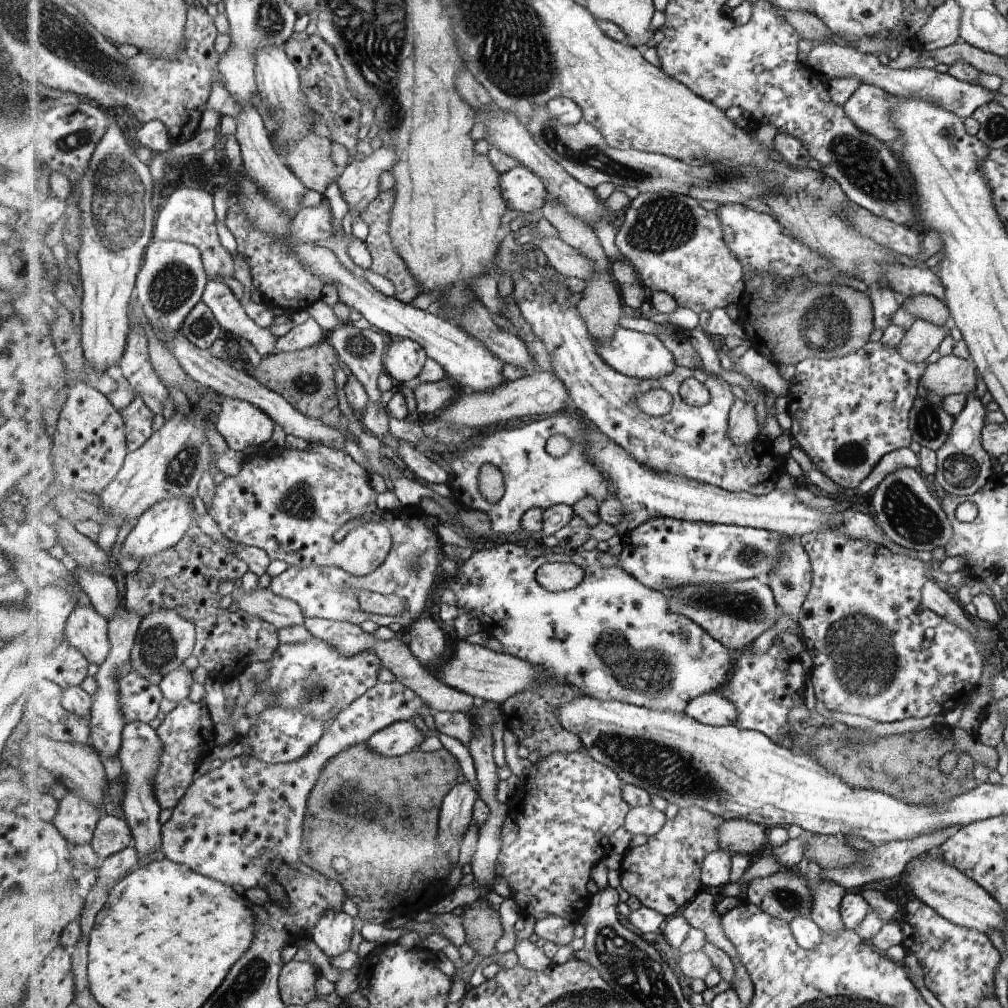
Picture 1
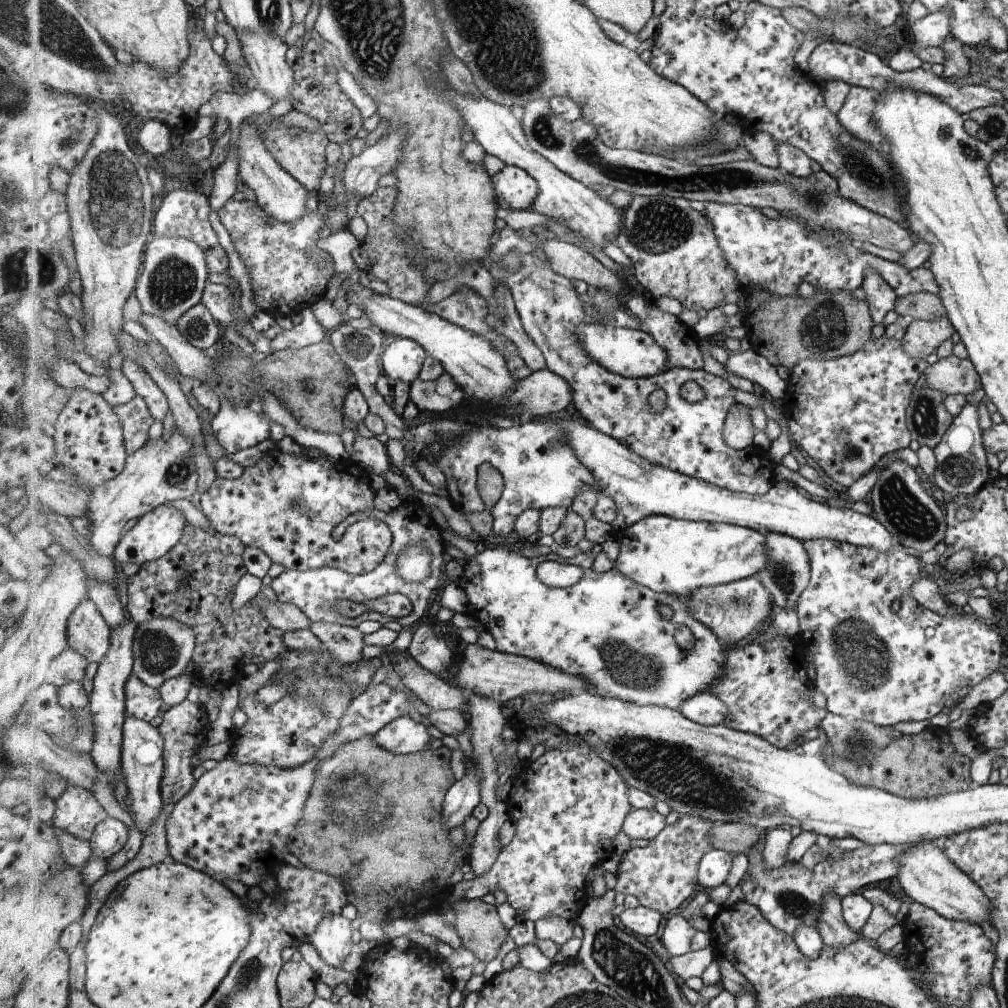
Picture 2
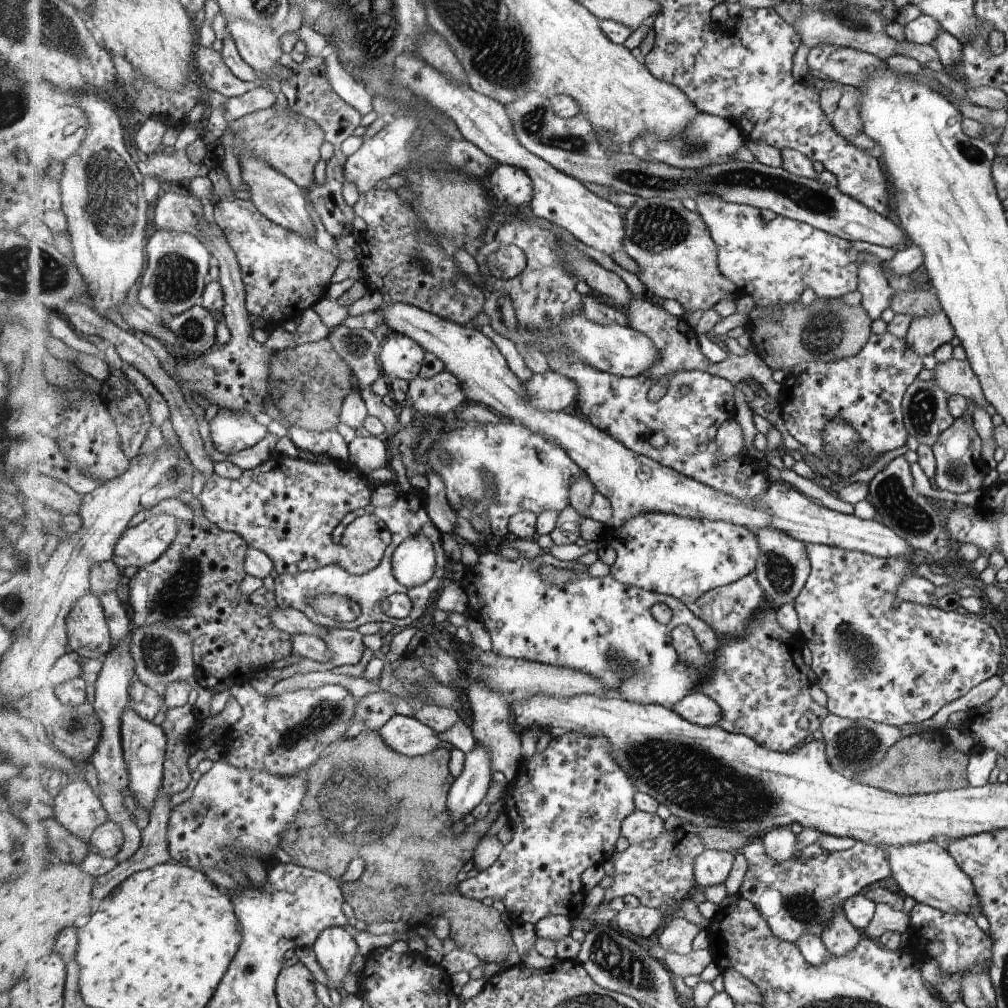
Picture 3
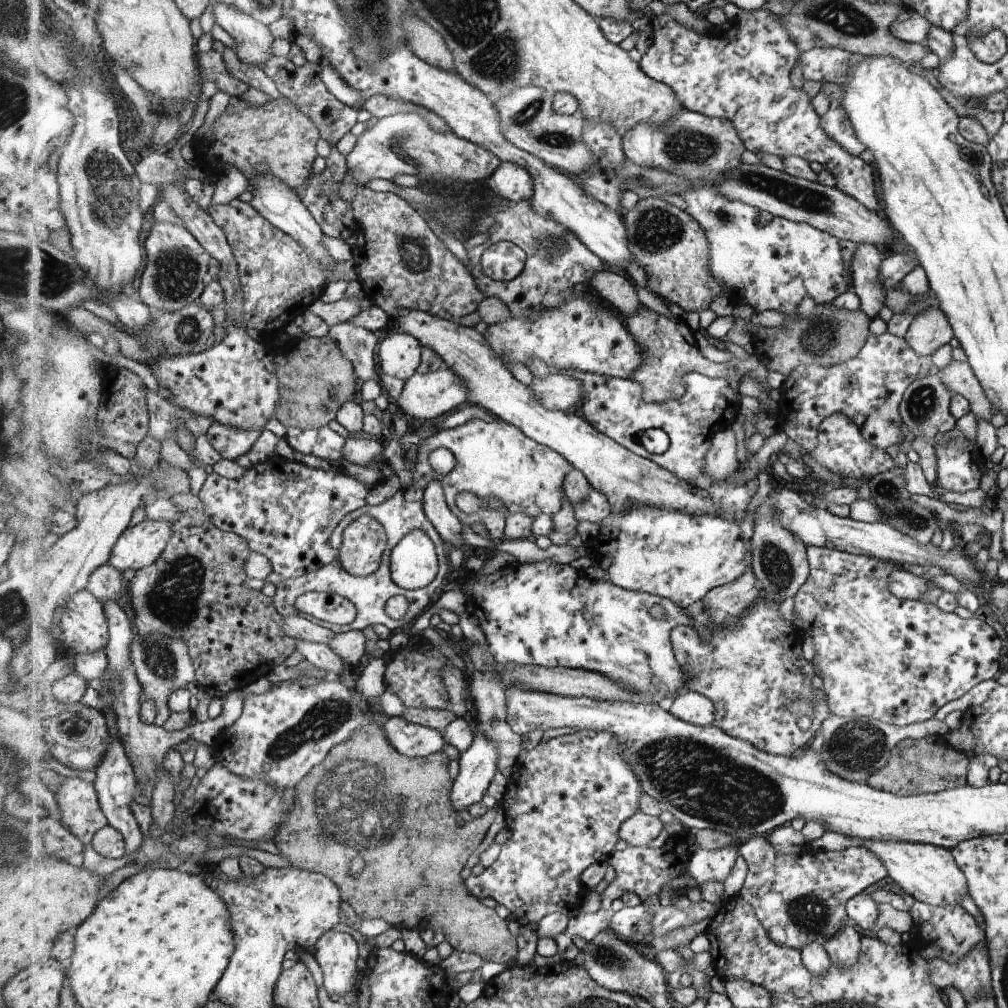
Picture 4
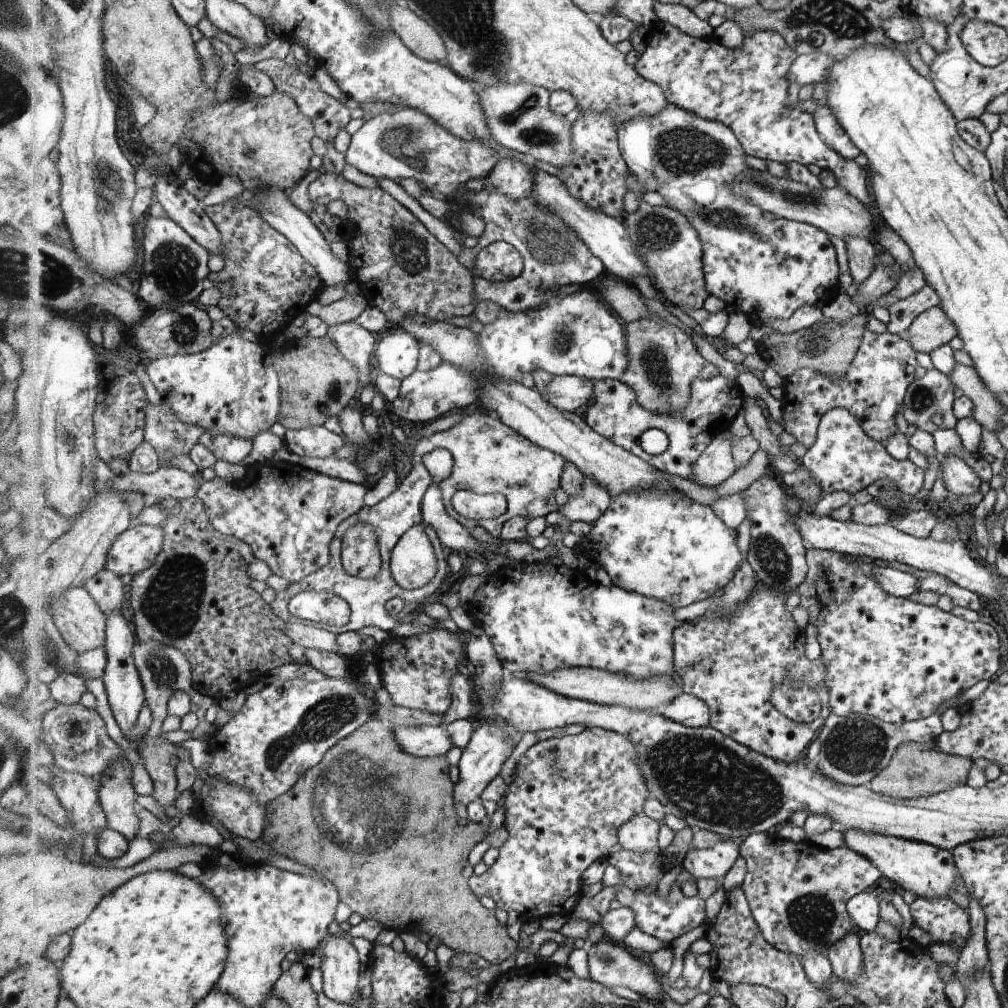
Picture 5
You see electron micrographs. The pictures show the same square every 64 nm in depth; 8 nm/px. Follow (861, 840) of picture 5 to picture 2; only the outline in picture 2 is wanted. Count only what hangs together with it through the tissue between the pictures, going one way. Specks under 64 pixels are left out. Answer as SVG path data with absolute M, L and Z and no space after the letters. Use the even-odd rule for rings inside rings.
M923 842L923 844L915 844L906 849L899 857L896 857L900 864L900 870L896 874L899 884L912 901L921 903L923 906L929 907L943 918L954 921L965 921L979 926L981 922L990 922L990 913L992 910L989 908L990 900L986 897L984 891L974 883L964 871L957 867L940 849L939 843Z

